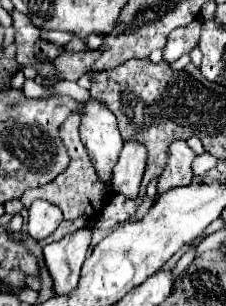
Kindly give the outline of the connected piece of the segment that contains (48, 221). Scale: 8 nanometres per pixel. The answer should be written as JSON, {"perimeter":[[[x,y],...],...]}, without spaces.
{"perimeter":[[[34,200],[28,214],[30,214],[28,216],[28,234],[34,240],[48,238],[64,220],[62,210],[58,210],[58,206],[54,206],[46,200]]]}

